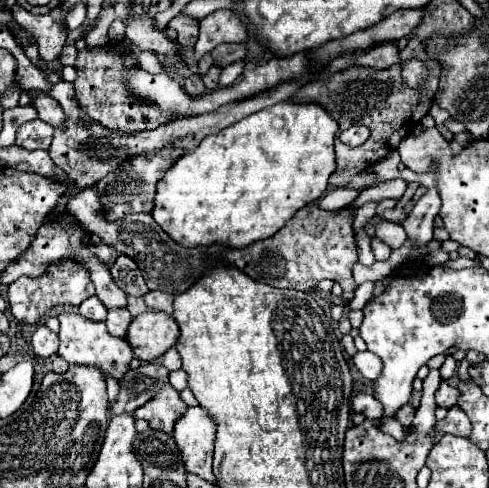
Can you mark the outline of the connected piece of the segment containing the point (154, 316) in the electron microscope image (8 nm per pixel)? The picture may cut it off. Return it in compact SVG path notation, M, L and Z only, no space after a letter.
M147 310L133 318L125 338L131 344L133 354L139 360L149 362L175 346L179 338L179 326L173 316L159 310Z

